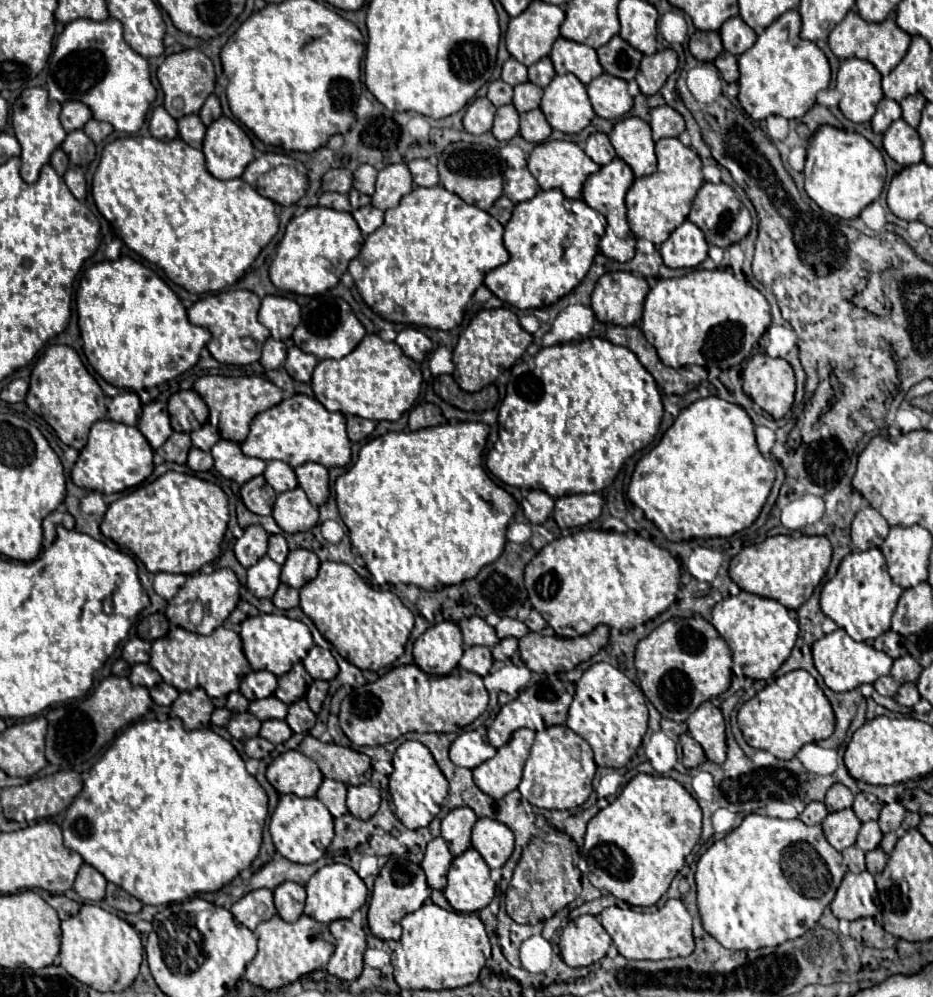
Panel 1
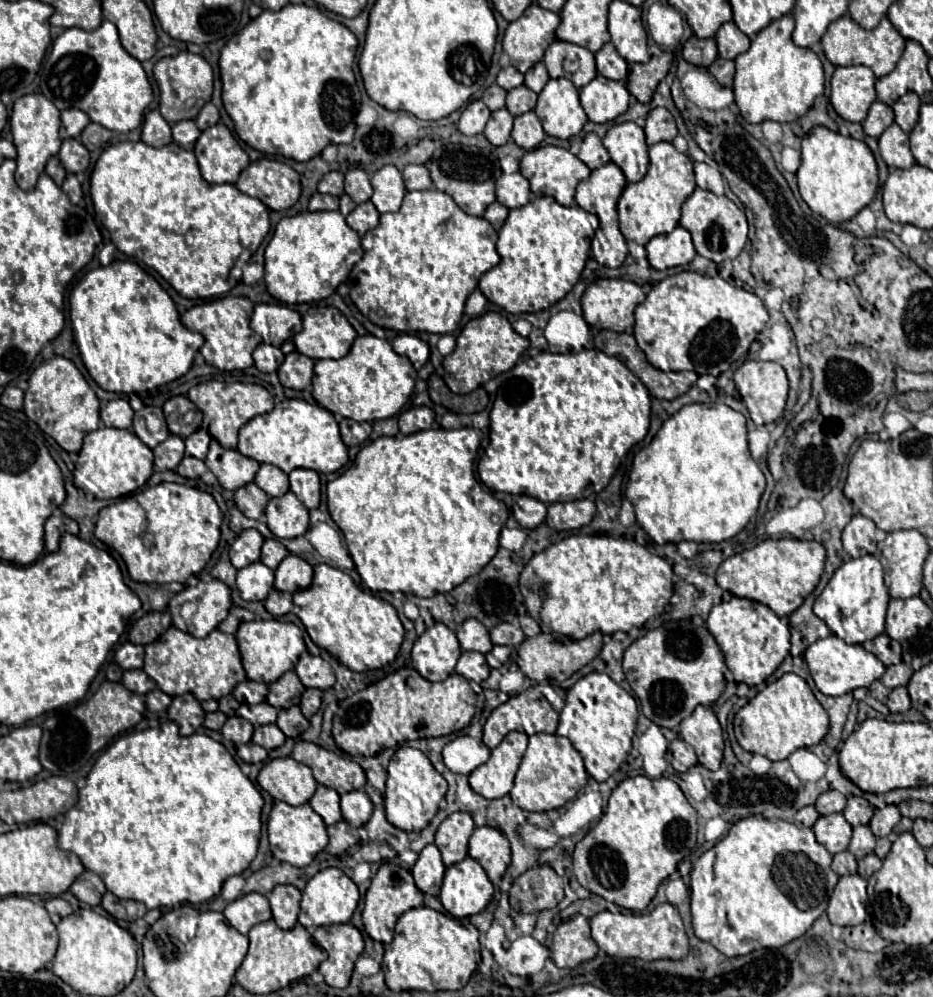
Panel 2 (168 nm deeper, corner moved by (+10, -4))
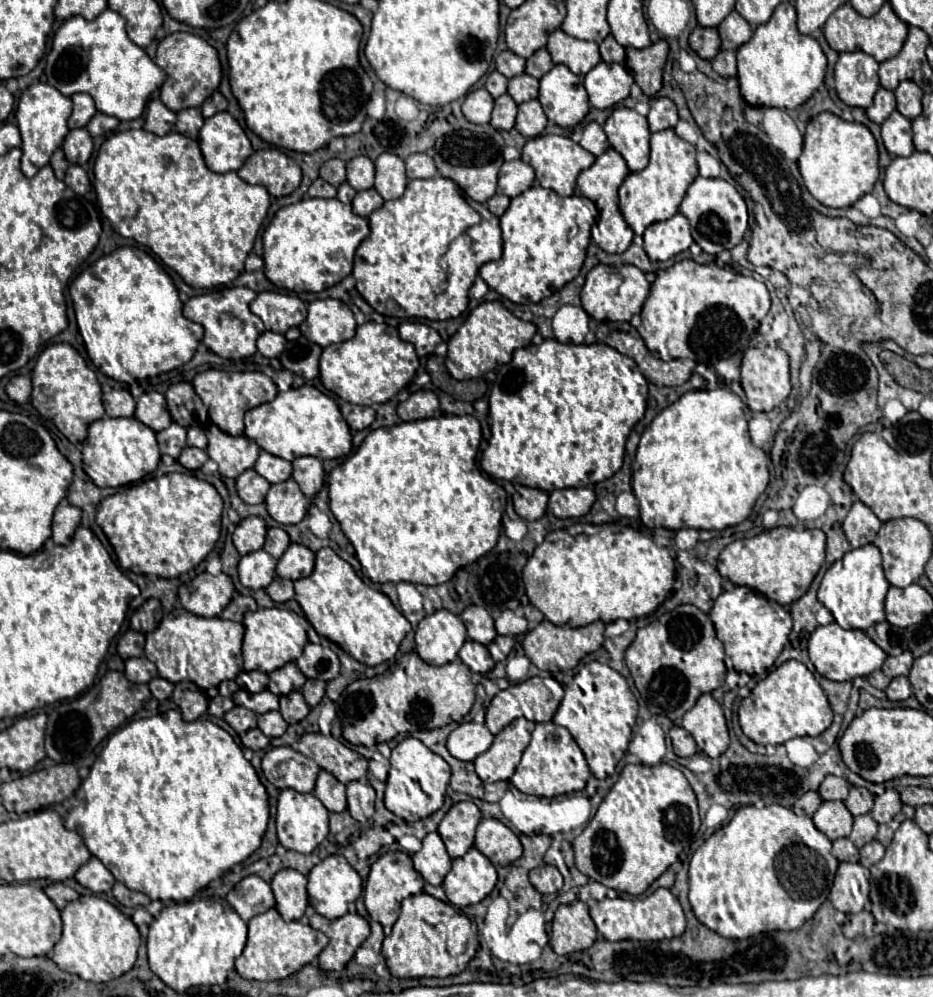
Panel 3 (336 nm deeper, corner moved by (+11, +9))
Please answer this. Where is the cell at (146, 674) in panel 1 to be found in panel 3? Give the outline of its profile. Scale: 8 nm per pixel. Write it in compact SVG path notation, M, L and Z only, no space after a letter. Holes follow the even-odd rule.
M140 656L140 658L128 658L126 660L124 674L126 674L126 678L130 678L130 682L146 684L152 678L158 676L158 670L156 670L156 666L146 656Z

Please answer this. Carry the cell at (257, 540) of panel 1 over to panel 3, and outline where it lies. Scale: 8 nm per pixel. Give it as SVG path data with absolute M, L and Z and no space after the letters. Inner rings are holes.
M248 516L248 518L240 520L240 524L236 526L236 530L232 534L232 540L234 540L236 550L242 556L248 552L260 550L266 540L266 522L258 516Z

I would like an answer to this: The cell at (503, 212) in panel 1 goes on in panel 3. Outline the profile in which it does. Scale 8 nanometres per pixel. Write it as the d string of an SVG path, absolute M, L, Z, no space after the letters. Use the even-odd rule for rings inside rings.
M496 194L496 196L492 196L492 198L486 202L488 210L490 210L492 214L496 214L496 216L502 216L502 214L506 212L508 204L510 204L510 198L504 196L504 194Z

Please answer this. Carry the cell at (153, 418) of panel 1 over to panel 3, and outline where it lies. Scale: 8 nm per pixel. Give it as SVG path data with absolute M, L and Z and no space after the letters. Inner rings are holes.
M146 392L140 396L134 416L154 432L160 432L172 424L170 412L166 408L166 398L160 392Z

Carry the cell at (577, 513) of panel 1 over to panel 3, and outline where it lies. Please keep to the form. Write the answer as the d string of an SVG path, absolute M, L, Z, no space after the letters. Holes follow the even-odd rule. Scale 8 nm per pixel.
M564 488L550 494L548 506L556 518L578 518L592 508L594 500L596 496L590 488Z

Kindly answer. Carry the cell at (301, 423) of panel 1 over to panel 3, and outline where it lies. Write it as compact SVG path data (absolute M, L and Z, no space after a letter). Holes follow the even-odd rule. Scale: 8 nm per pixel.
M300 386L280 392L272 402L248 410L244 424L244 434L248 438L254 438L262 450L284 460L294 460L298 456L314 456L320 460L342 458L352 450L352 434L338 404L314 386Z

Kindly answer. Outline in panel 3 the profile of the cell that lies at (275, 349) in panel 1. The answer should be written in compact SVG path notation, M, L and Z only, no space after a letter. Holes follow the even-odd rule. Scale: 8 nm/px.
M264 332L264 334L260 334L256 346L258 346L258 352L260 352L262 356L266 356L266 358L276 358L276 356L284 350L286 338L284 338L282 334Z

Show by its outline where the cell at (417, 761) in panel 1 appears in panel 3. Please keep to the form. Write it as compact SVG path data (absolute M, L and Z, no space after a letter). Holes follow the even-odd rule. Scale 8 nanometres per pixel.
M408 736L392 750L384 804L390 812L394 812L398 818L404 818L406 822L422 820L442 808L448 782L450 766L430 748L426 748L418 738Z

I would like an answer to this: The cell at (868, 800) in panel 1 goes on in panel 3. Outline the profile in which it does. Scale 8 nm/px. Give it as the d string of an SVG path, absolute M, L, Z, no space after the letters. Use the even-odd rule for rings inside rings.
M850 788L850 796L844 802L846 808L852 812L852 816L860 816L860 814L868 814L872 808L872 794L866 788Z

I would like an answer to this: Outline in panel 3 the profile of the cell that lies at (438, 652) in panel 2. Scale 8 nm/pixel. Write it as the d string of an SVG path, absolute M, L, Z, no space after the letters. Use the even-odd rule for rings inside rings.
M436 610L416 628L416 652L424 662L432 666L442 666L456 660L464 642L466 626L456 614L448 610Z

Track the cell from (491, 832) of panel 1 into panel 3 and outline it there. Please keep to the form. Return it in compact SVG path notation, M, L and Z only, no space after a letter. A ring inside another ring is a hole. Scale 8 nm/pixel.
M482 820L476 830L474 844L494 866L510 866L522 856L522 844L518 836L506 828L500 820Z

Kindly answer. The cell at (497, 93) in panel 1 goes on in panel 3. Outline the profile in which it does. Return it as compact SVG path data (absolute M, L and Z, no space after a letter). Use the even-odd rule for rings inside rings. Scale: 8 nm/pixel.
M494 70L494 72L488 76L486 90L488 90L494 98L498 98L498 96L506 94L506 88L508 88L508 78L506 78L506 76L502 76L500 72L496 72L496 70Z

